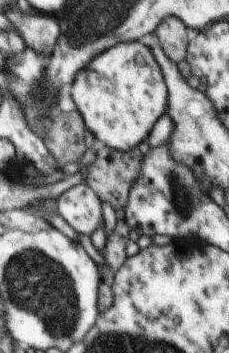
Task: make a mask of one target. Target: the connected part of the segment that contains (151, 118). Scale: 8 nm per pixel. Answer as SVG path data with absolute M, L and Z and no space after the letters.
M137 40L117 44L92 59L87 66L77 72L71 85L71 93L86 128L93 133L98 145L122 152L131 151L135 147L143 148L153 125L163 116L165 107L168 106L168 87L160 65L152 49Z

